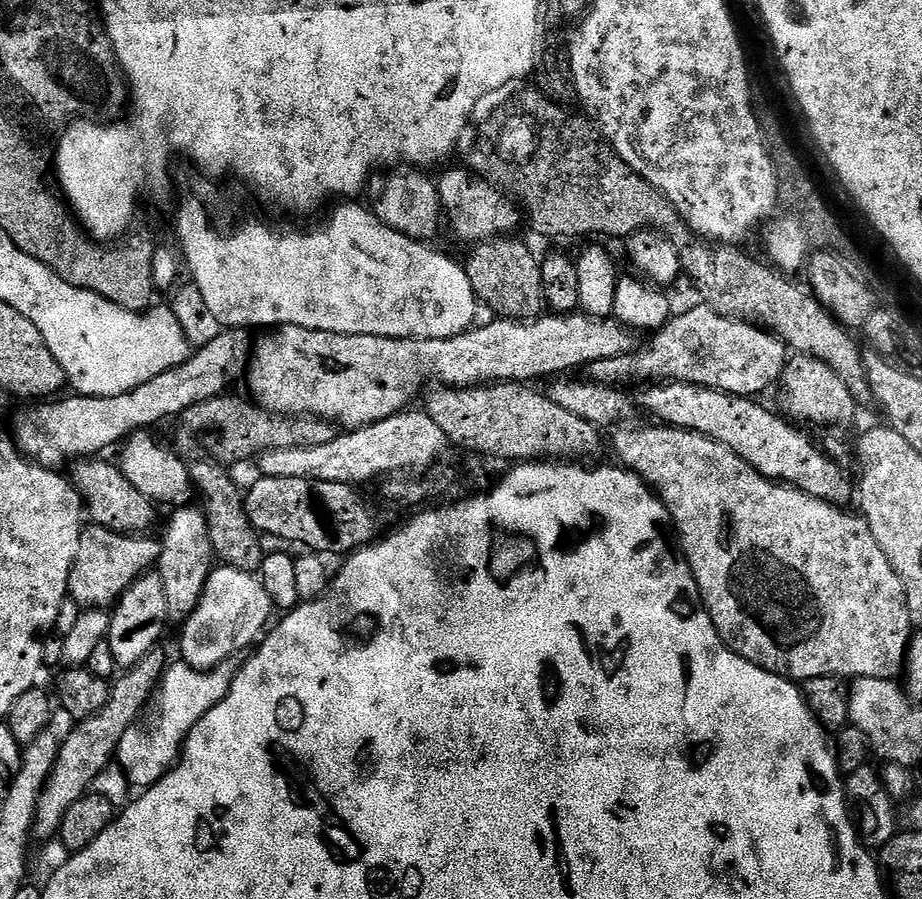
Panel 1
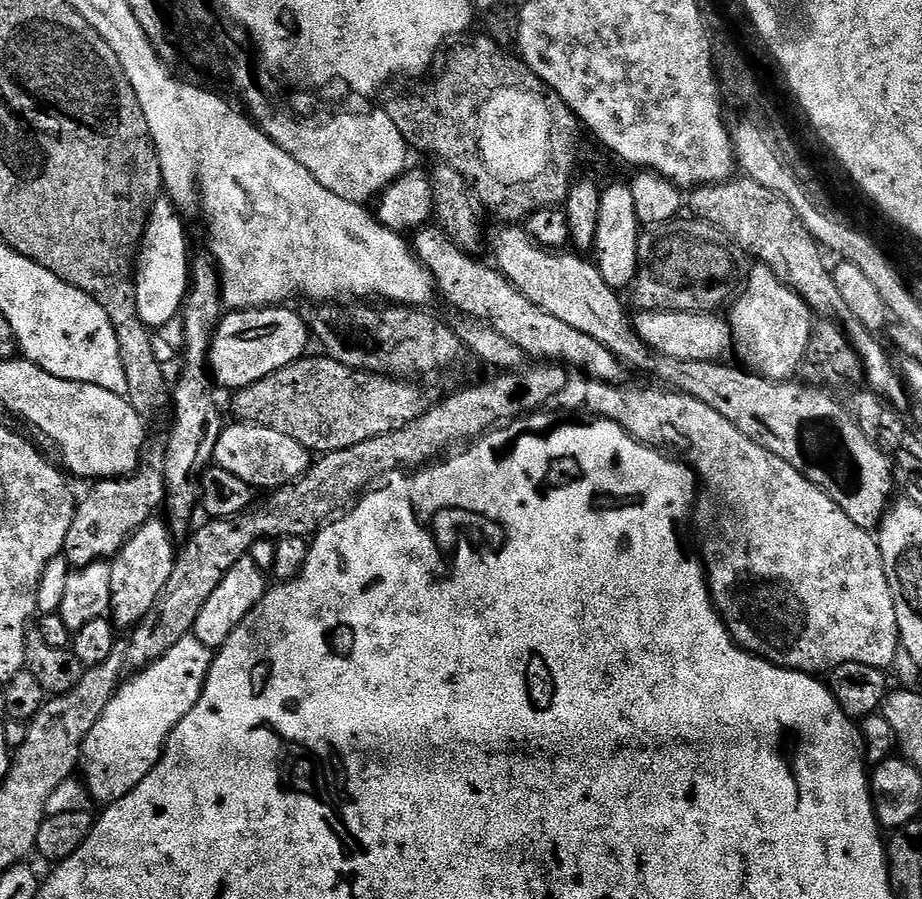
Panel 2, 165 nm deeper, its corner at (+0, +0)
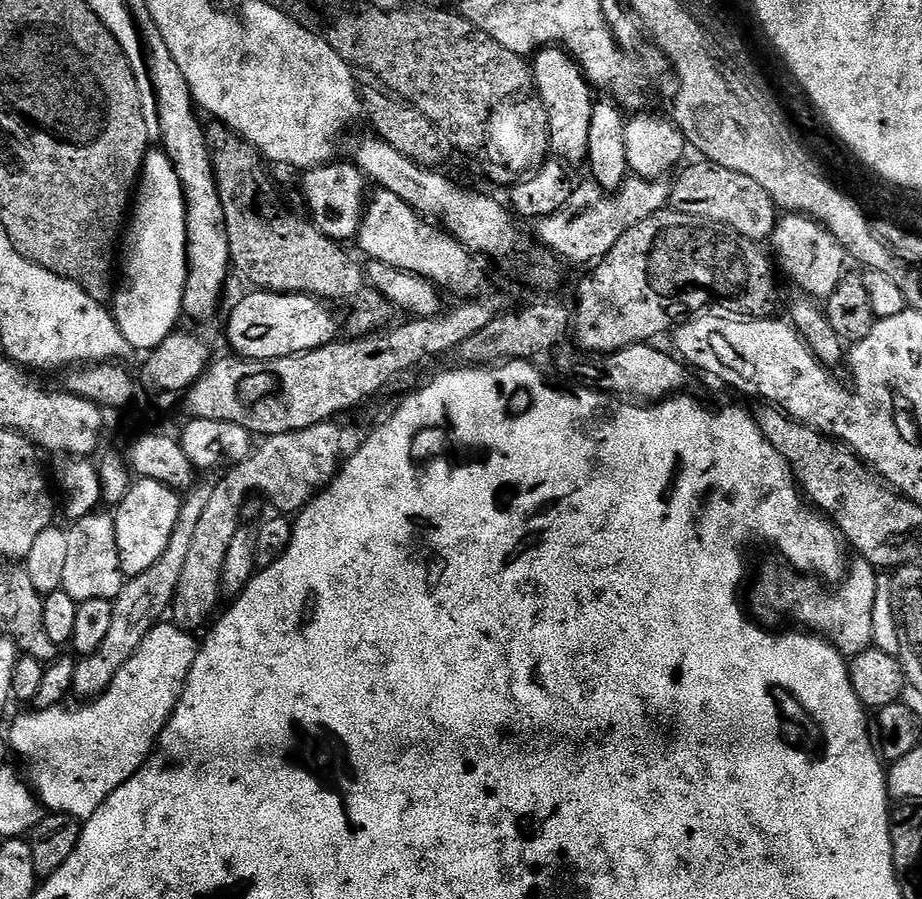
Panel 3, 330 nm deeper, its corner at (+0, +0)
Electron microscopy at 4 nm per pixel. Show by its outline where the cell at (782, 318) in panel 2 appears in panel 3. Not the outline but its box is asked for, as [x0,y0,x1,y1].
[770,214,846,298]

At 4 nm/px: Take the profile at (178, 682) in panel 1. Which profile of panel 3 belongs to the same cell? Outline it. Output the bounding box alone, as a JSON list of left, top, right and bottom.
[6,622,198,822]

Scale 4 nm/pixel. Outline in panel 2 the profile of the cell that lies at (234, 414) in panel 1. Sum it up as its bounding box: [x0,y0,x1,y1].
[231,354,438,454]

